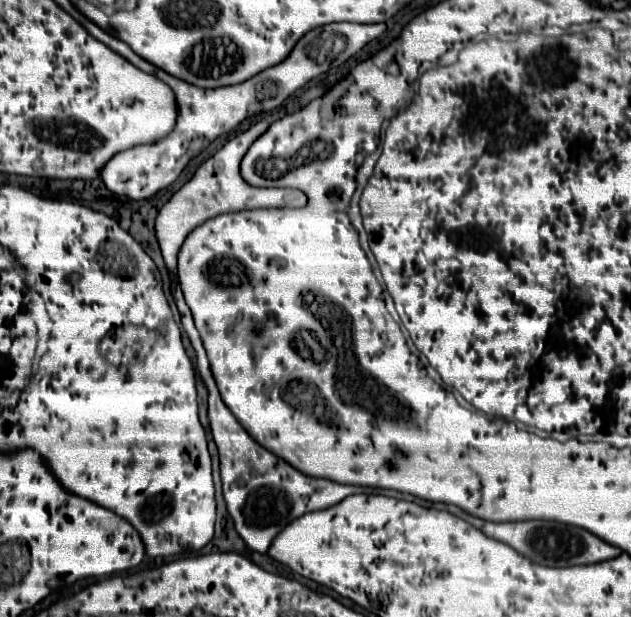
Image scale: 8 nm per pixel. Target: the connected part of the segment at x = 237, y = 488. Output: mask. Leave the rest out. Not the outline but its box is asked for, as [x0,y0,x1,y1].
[191,338,371,554]

